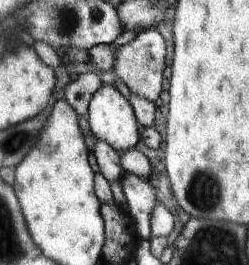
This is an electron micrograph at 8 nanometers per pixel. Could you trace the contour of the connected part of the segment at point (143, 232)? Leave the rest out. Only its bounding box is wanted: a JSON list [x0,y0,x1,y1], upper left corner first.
[119,172,157,240]

